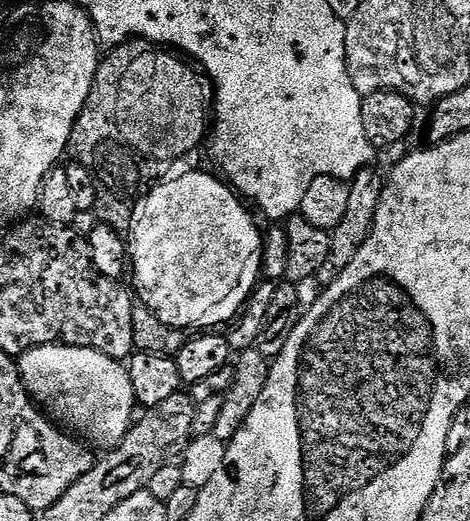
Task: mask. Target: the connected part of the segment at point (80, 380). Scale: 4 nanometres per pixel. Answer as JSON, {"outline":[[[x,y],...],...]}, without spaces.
{"outline":[[[49,345],[32,347],[24,352],[19,356],[18,366],[25,391],[57,424],[63,425],[89,444],[115,445],[124,440],[134,422],[132,410],[137,410],[138,404],[134,397],[134,385],[130,385],[127,366],[121,360],[106,357],[89,347]]]}

